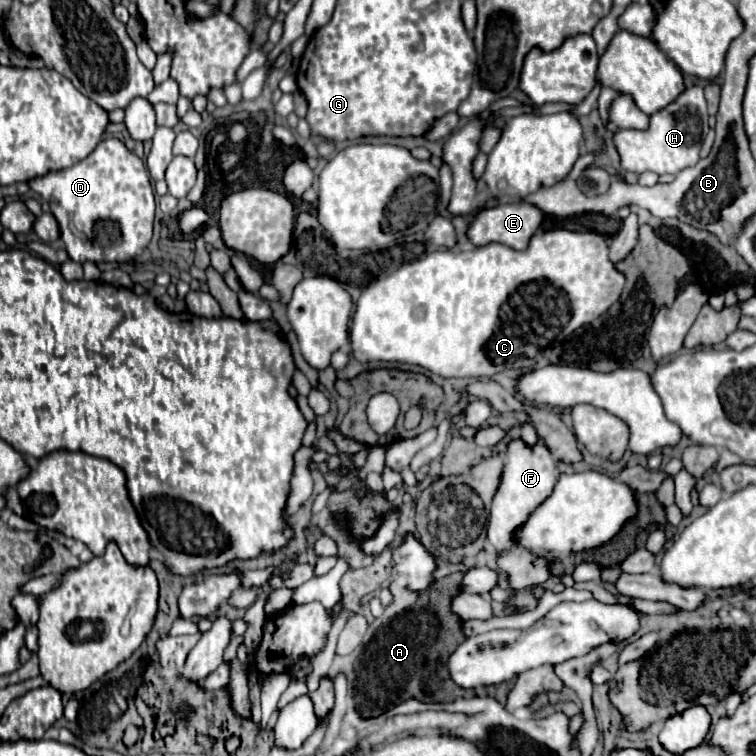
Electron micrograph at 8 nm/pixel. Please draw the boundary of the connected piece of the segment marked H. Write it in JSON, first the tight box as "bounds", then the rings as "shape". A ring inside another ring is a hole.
{"bounds":[612,89,708,175],"shape":[[[686,89],[672,105],[668,105],[664,111],[654,113],[650,117],[650,129],[648,131],[618,131],[612,139],[618,147],[622,169],[632,173],[652,171],[652,173],[670,173],[676,175],[686,167],[692,167],[698,163],[698,153],[702,139],[708,133],[708,111],[706,111],[706,99],[702,89]]]}

